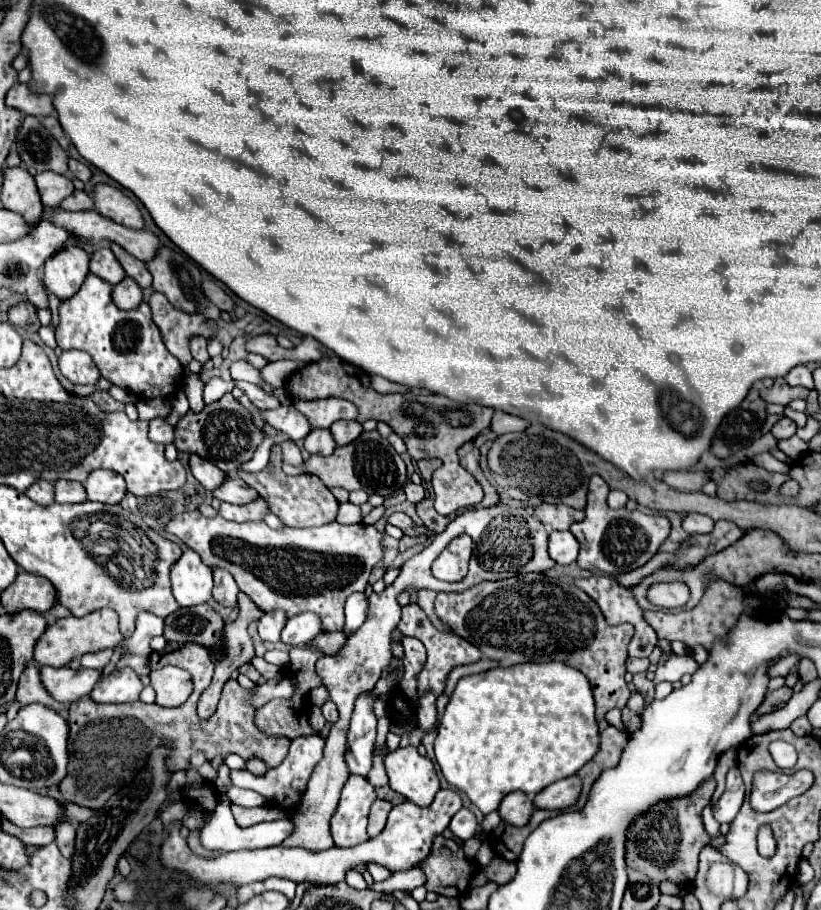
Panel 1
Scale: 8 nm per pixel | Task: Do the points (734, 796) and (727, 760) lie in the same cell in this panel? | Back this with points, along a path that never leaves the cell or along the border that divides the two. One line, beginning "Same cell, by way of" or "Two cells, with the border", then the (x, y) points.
Two cells, with the border (713, 805), (718, 803), (718, 800), (720, 800), (726, 790), (728, 770), (737, 767)

